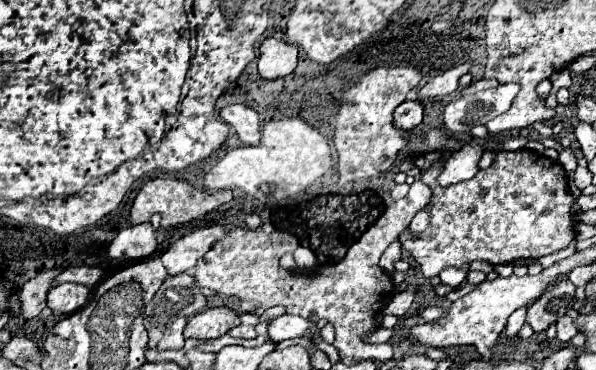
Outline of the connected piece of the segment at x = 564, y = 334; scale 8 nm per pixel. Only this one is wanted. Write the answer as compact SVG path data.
M565 314L565 316L557 322L557 338L559 338L561 342L569 342L575 334L579 334L579 330L575 328L575 322L573 322L571 316Z

